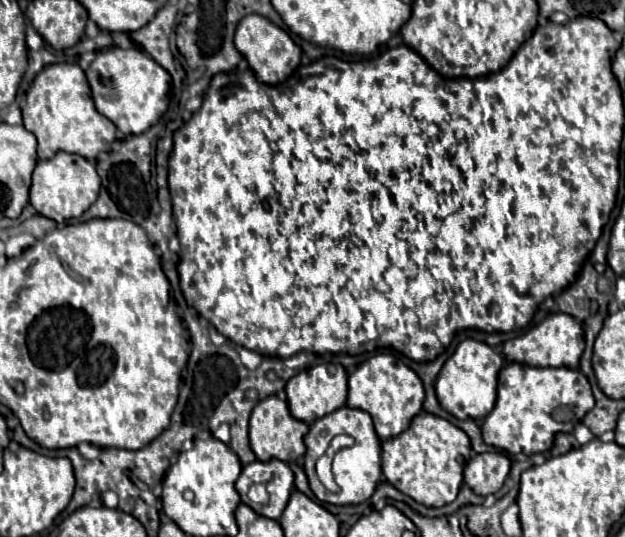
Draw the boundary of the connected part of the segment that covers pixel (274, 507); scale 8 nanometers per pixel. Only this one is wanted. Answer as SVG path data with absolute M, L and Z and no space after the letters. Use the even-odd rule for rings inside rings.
M253 461L247 467L243 467L235 487L237 487L243 503L247 503L255 513L269 517L269 519L279 519L289 501L289 495L293 491L293 471L283 461L269 461L269 463ZM253 483L267 485L267 491L269 491L267 505L253 505L247 499L247 491Z

